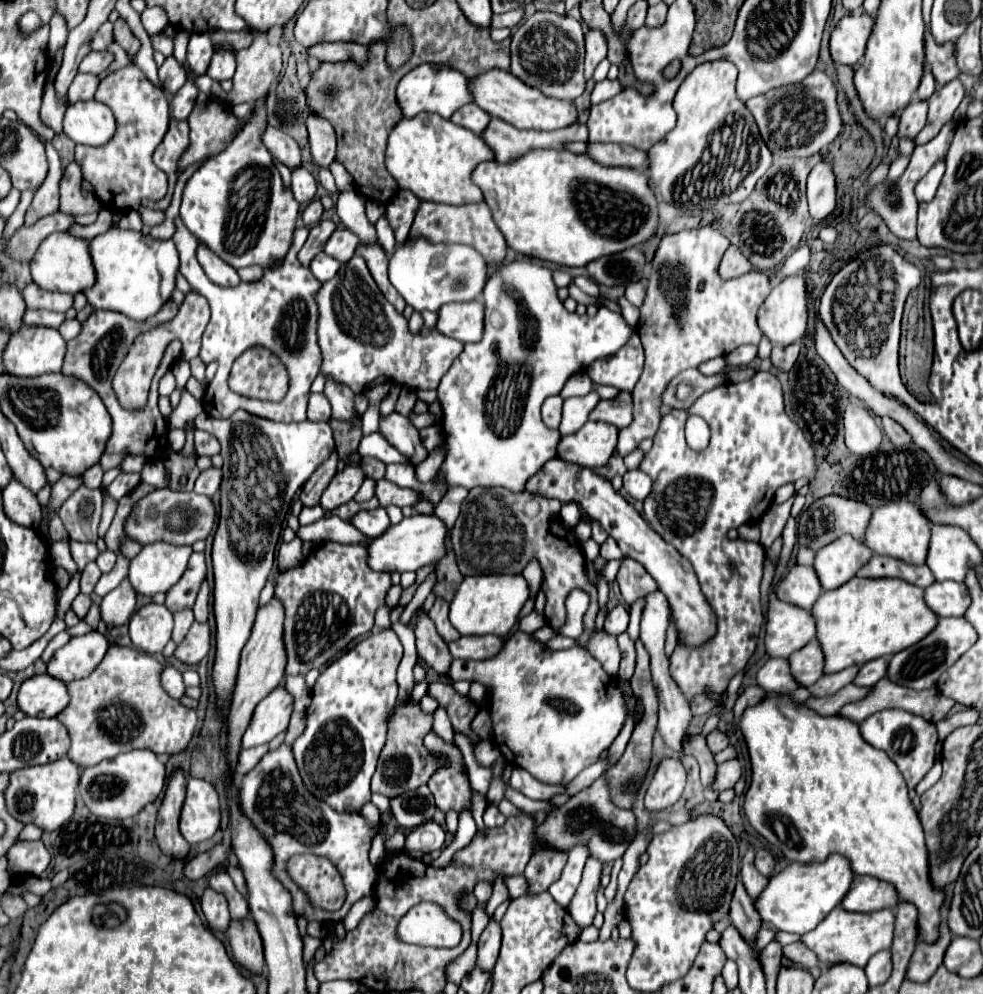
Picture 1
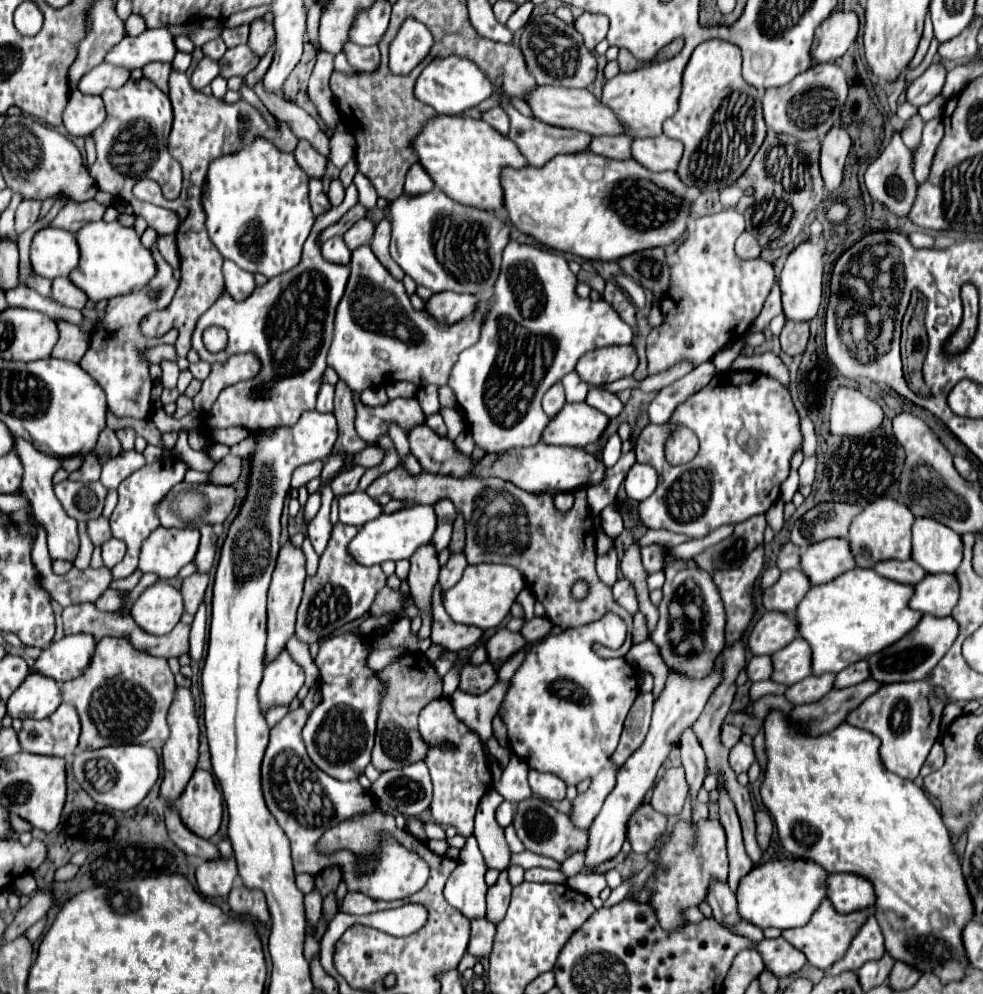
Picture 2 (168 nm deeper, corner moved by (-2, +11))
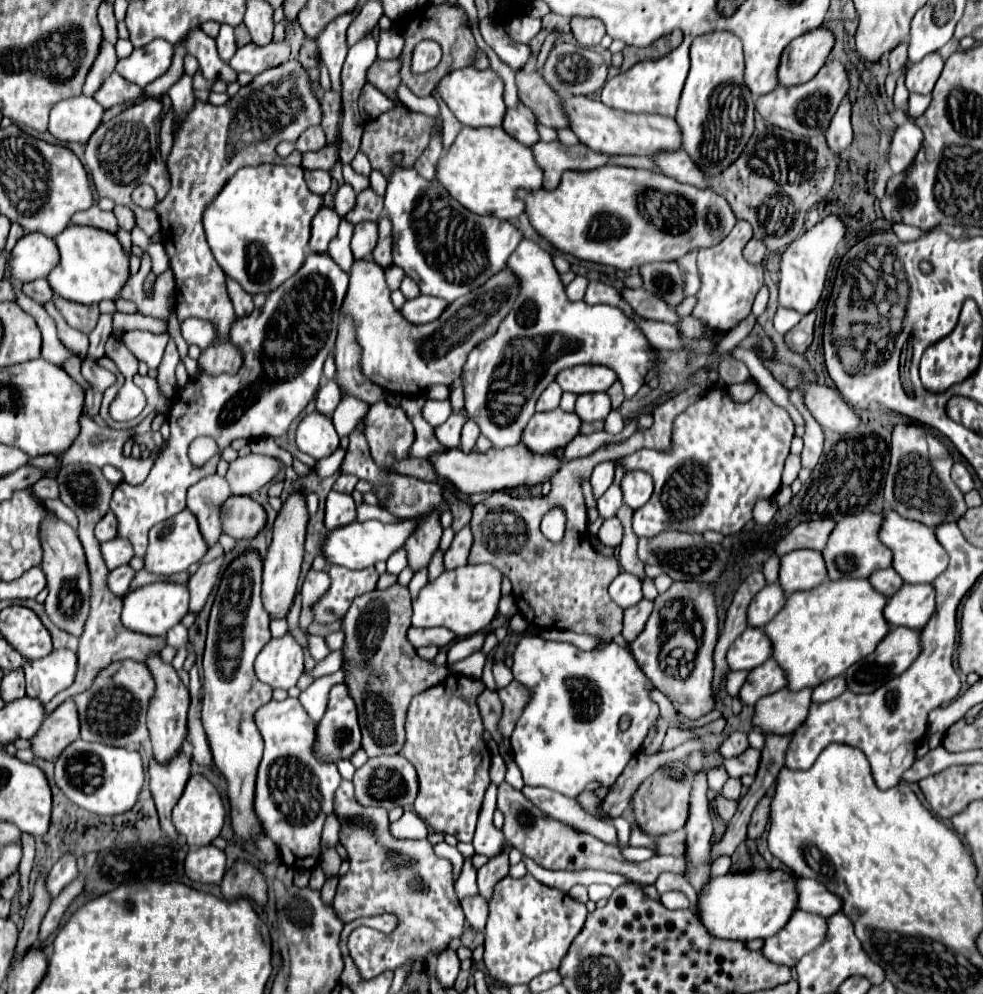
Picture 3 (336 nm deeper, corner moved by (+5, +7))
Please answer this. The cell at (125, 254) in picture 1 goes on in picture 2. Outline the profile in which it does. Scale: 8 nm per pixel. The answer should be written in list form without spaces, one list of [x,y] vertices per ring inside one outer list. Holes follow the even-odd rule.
[[[95,221],[85,225],[77,233],[77,243],[81,251],[81,265],[69,275],[69,279],[95,303],[117,295],[137,293],[157,275],[157,263],[153,261],[151,249],[143,247],[141,237],[133,227],[123,227],[119,221]]]

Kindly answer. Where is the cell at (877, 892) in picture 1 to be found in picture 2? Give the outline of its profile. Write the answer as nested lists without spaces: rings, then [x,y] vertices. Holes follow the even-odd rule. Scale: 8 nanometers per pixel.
[[[831,873],[827,877],[827,899],[839,913],[851,913],[871,907],[877,897],[873,897],[873,885],[869,885],[865,877],[857,877],[855,873]]]

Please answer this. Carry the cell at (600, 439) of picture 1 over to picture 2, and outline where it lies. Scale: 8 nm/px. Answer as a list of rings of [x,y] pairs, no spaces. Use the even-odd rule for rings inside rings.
[[[567,403],[545,427],[543,443],[587,447],[597,443],[609,425],[609,417],[587,403]]]

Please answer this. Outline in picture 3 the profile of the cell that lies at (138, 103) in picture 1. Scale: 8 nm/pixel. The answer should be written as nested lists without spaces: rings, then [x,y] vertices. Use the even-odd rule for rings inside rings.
[[[146,99],[134,107],[118,113],[108,123],[100,125],[86,145],[86,165],[92,173],[92,181],[94,181],[98,195],[108,197],[118,205],[130,207],[136,213],[138,227],[148,237],[152,237],[154,233],[160,231],[158,213],[154,209],[142,209],[142,207],[134,205],[130,195],[138,185],[148,183],[150,187],[154,187],[156,199],[162,201],[170,189],[170,177],[168,177],[166,165],[160,159],[160,137],[158,137],[158,133],[160,133],[160,111],[162,111],[160,101]]]

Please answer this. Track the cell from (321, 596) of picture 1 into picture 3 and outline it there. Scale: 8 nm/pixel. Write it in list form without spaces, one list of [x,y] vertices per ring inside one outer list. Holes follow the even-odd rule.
[[[332,565],[328,573],[332,585],[328,593],[320,599],[320,603],[316,603],[314,607],[314,621],[318,623],[340,621],[346,615],[346,609],[352,605],[354,597],[374,591],[378,583],[378,573],[374,567],[352,571],[352,569],[342,569],[338,565]]]

